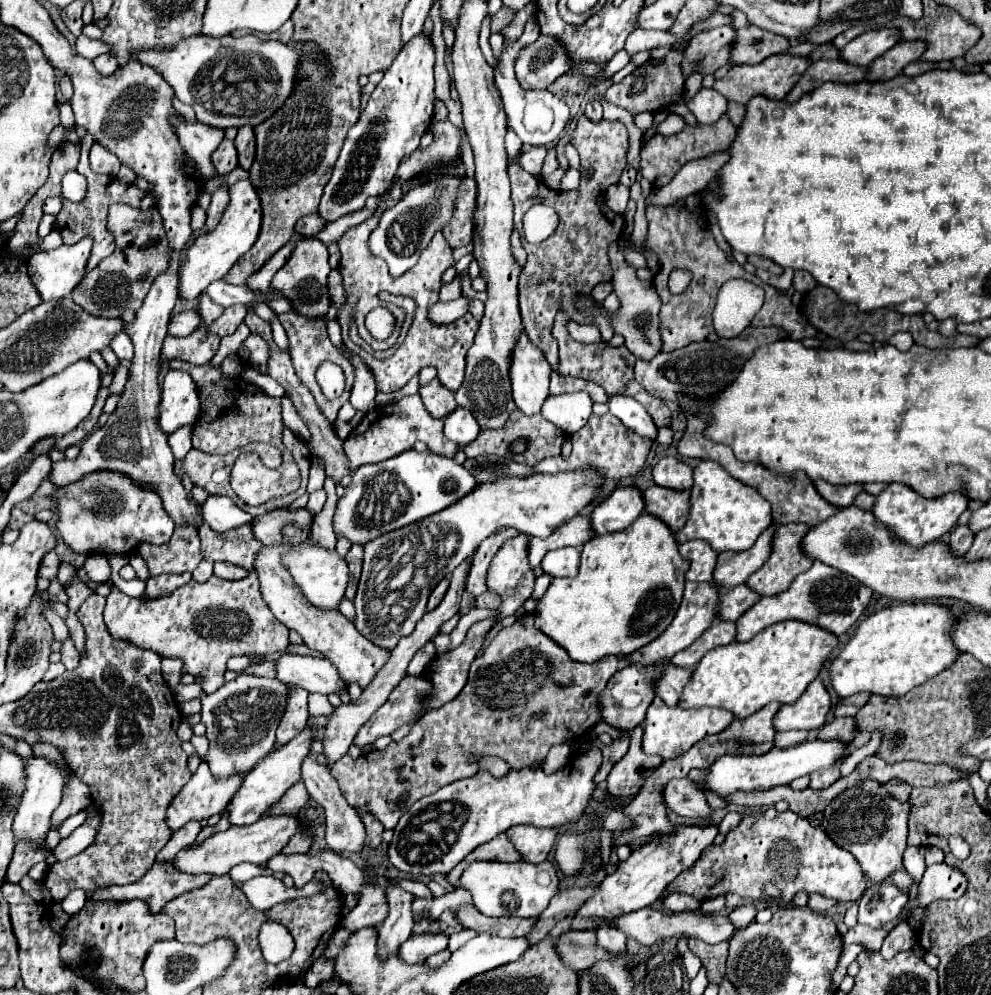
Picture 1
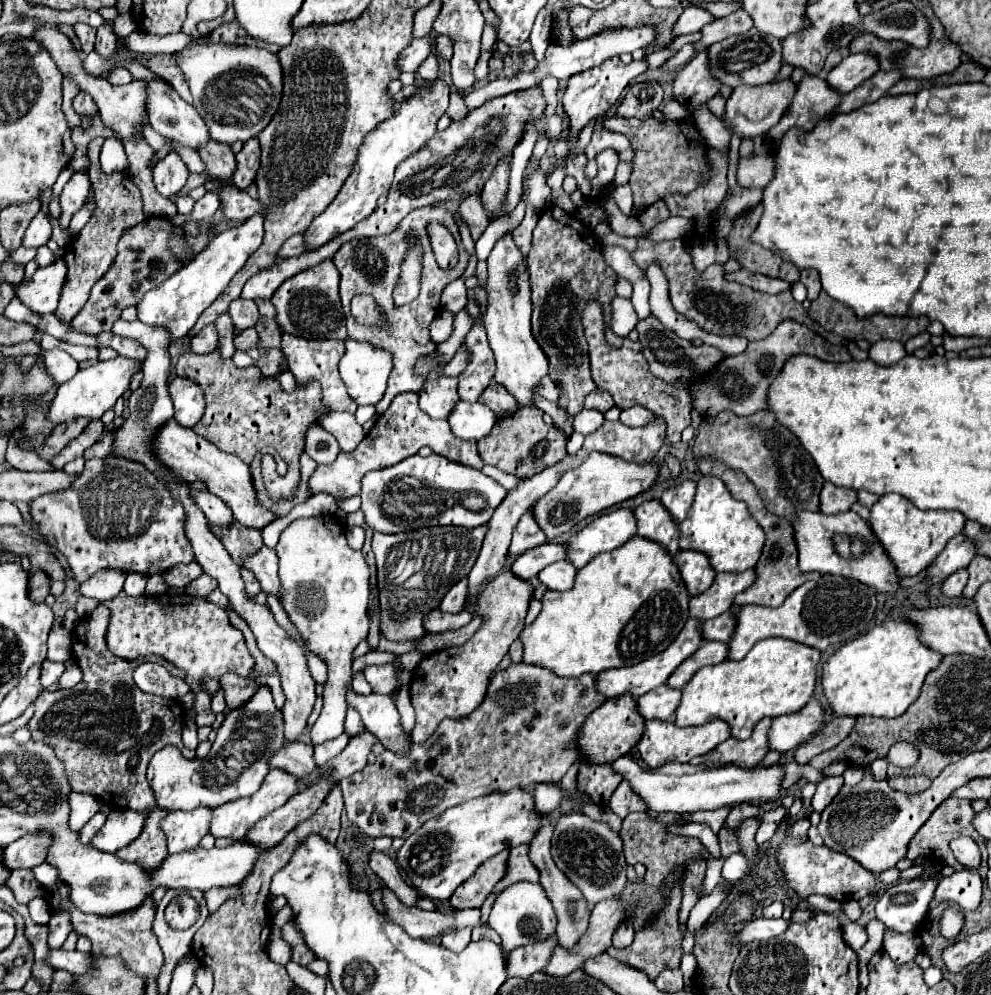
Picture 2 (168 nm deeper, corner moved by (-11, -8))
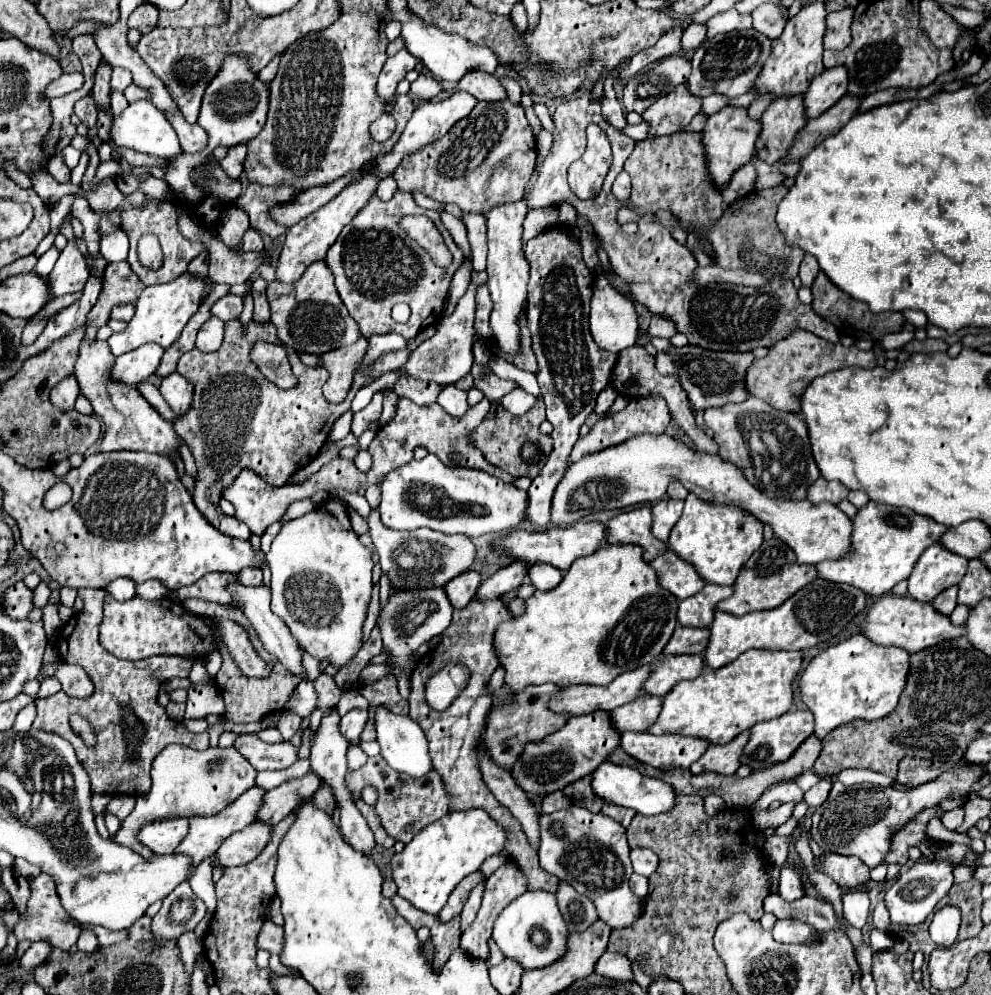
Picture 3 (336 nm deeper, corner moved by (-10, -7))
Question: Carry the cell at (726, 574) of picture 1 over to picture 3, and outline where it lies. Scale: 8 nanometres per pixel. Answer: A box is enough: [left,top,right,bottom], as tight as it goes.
[677,585,733,627]

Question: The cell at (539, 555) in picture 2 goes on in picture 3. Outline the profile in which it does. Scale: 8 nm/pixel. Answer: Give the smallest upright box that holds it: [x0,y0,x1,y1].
[473,561,527,601]

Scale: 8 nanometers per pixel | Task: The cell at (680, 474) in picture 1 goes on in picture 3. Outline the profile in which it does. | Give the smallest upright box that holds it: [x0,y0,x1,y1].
[651,497,683,543]

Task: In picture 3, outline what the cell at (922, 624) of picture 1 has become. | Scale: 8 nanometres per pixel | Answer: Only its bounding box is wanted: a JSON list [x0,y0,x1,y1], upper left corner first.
[799,635,909,739]

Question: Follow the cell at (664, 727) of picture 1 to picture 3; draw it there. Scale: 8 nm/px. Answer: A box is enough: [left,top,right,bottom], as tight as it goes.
[621,733,707,769]

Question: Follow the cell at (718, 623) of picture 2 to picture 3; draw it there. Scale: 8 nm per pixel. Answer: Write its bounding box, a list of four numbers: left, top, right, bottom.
[663,627,707,655]

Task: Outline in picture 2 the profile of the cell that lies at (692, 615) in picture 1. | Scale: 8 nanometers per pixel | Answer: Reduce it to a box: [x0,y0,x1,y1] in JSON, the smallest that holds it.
[596,618,704,698]

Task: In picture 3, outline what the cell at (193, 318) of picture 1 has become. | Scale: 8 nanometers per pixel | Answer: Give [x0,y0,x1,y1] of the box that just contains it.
[197,317,223,351]

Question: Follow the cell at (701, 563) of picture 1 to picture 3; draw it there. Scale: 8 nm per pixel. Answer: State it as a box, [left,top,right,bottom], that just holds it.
[649,551,705,599]

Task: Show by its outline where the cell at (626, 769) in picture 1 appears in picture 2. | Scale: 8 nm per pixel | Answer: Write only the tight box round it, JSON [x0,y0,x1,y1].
[610,784,644,818]

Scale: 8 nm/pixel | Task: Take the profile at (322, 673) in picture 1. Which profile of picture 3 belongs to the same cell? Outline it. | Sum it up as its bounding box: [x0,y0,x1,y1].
[375,707,433,777]

